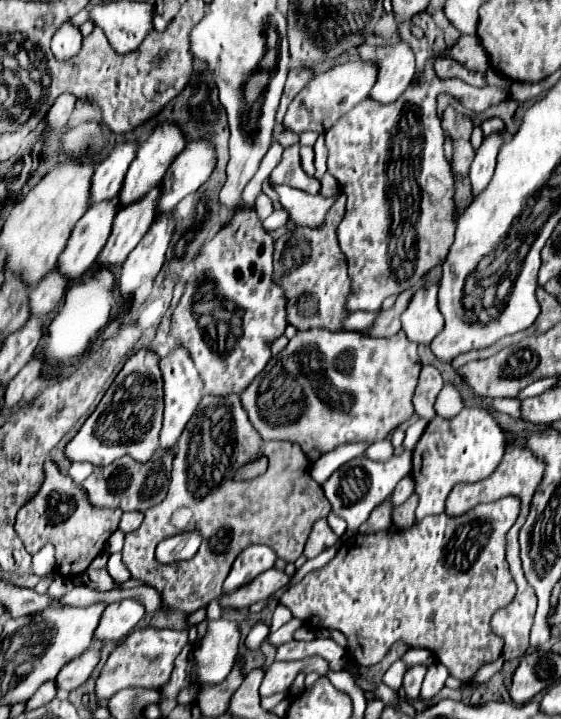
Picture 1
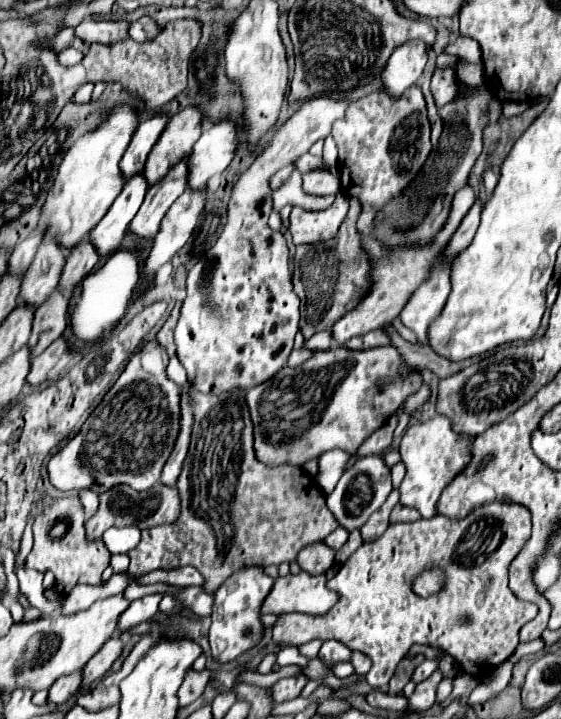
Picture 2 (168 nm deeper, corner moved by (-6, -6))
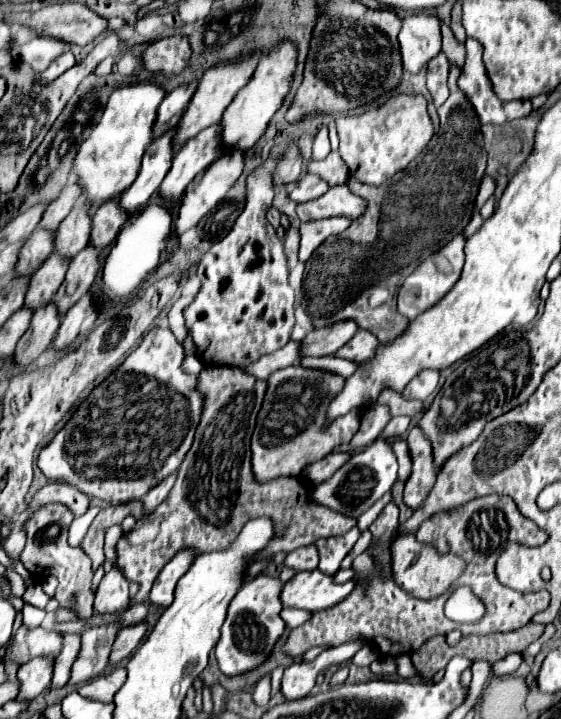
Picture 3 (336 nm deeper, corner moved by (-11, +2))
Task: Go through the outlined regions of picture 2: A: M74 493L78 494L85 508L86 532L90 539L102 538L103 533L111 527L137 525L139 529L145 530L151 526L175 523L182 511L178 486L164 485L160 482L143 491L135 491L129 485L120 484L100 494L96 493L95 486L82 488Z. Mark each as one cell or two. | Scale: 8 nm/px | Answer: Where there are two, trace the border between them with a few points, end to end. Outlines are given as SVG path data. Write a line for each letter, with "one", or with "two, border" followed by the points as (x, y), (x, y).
A: two, border (98, 494), (97, 506), (93, 514), (86, 520)

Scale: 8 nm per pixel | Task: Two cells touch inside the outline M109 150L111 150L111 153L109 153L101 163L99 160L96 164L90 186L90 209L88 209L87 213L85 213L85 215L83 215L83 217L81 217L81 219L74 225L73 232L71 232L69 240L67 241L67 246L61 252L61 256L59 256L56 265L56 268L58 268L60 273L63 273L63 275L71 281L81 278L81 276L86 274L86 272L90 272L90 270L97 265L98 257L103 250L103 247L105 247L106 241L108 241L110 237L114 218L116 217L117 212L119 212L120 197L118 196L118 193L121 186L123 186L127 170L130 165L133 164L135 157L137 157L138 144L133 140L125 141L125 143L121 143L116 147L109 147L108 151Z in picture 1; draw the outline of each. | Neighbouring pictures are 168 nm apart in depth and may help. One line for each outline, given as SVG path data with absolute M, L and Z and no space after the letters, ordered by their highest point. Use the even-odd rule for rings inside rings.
M125 141L109 150L111 153L101 163L97 161L90 186L90 206L118 196L127 170L137 157L138 144Z
M115 196L107 201L100 201L90 206L87 213L74 225L73 232L69 236L67 246L61 252L56 268L69 280L81 278L86 272L90 272L97 265L98 257L110 237L114 218L119 212L120 197Z

